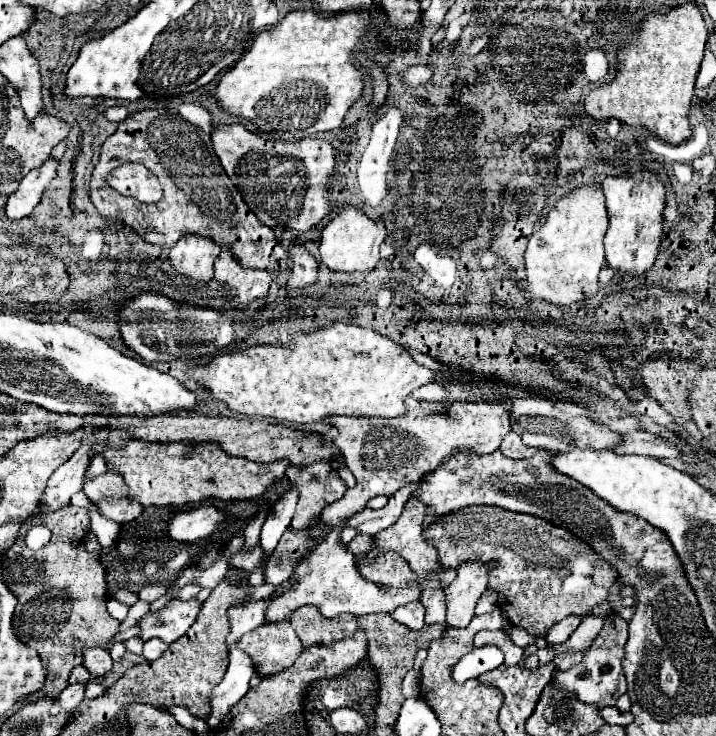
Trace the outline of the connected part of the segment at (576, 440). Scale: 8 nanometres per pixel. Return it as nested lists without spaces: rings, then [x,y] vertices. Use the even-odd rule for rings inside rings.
[[[524,397],[524,399],[512,399],[510,405],[510,417],[514,431],[522,435],[522,441],[526,445],[546,449],[552,453],[566,453],[572,449],[594,449],[594,451],[604,451],[604,449],[614,449],[616,445],[622,443],[622,435],[614,433],[610,427],[600,425],[580,411],[576,411],[576,405],[570,403],[554,403],[550,399],[540,399],[540,397]]]

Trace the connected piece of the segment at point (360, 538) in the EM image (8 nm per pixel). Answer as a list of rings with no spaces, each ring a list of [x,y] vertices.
[[[356,535],[356,537],[348,543],[348,549],[350,549],[358,559],[362,559],[362,557],[372,549],[372,537],[370,537],[370,535]]]

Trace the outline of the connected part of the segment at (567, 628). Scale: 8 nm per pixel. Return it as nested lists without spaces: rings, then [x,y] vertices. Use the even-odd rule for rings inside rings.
[[[566,617],[566,619],[562,619],[560,623],[556,623],[550,631],[548,631],[548,635],[546,635],[546,641],[548,643],[566,643],[568,641],[568,637],[574,633],[574,629],[580,625],[580,617]]]

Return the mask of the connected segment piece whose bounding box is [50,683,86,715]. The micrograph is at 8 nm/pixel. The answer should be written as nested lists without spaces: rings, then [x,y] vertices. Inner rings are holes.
[[[74,683],[74,685],[68,685],[56,699],[54,707],[50,711],[54,711],[54,715],[62,709],[74,709],[78,707],[78,703],[84,699],[84,689],[86,685],[84,683]]]

